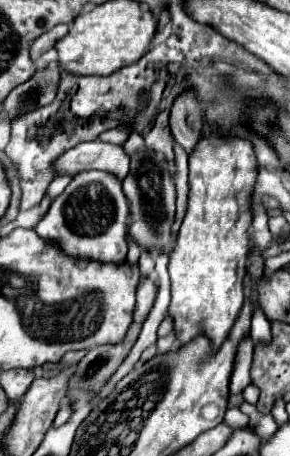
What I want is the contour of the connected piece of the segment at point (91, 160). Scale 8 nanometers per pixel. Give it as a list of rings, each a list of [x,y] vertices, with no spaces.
[[[88,141],[68,149],[68,153],[64,153],[54,167],[58,169],[58,173],[70,173],[70,175],[88,169],[102,169],[102,171],[112,169],[108,173],[114,173],[118,175],[120,181],[124,181],[130,169],[130,157],[128,153],[124,153],[120,145]]]

